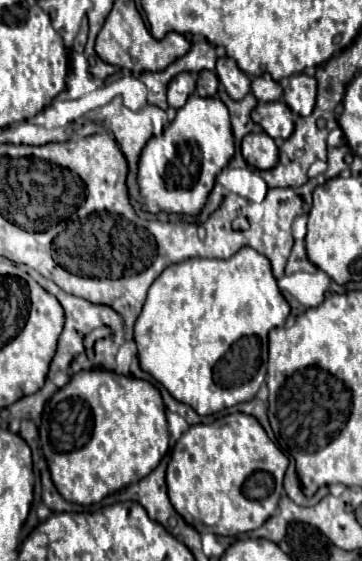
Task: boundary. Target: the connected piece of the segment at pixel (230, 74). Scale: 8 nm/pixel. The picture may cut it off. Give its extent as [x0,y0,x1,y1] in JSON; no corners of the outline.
[215,57,251,101]

